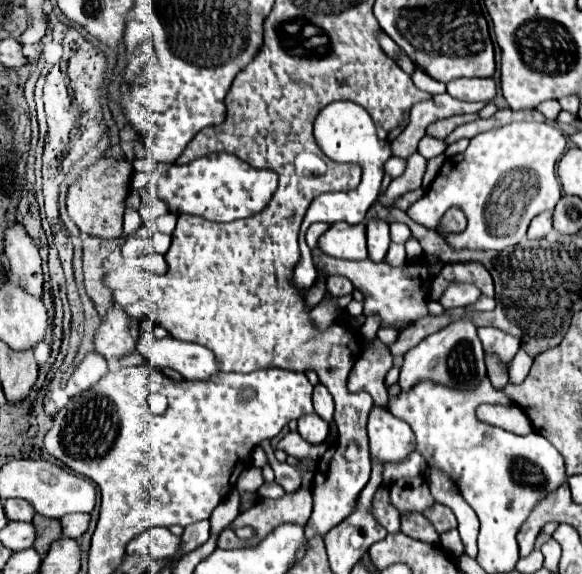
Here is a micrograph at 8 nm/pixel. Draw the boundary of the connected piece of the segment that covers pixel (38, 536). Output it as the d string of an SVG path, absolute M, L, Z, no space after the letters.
M41 514L33 516L33 526L35 526L35 544L33 548L39 552L39 556L43 558L51 546L51 542L55 542L59 538L59 520L51 520L51 518L43 518Z

